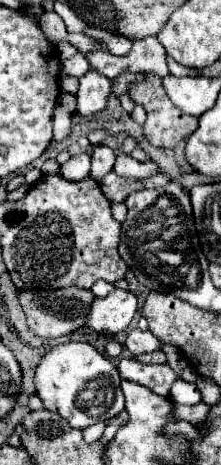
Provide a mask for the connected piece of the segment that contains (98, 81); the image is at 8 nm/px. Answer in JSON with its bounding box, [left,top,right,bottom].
[77,69,111,117]

